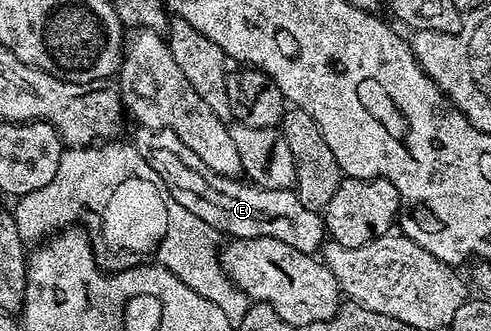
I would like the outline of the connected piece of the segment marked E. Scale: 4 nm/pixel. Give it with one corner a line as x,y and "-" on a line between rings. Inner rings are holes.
137,129
134,145
136,151
147,157
150,168
154,168
167,197
177,207
193,214
200,222
205,222
212,232
221,230
233,238
273,238
298,248
298,252
315,255
326,241
323,217
317,211
306,208
298,200
295,189
264,190
253,186
247,180
227,178
214,172
178,136
169,130

